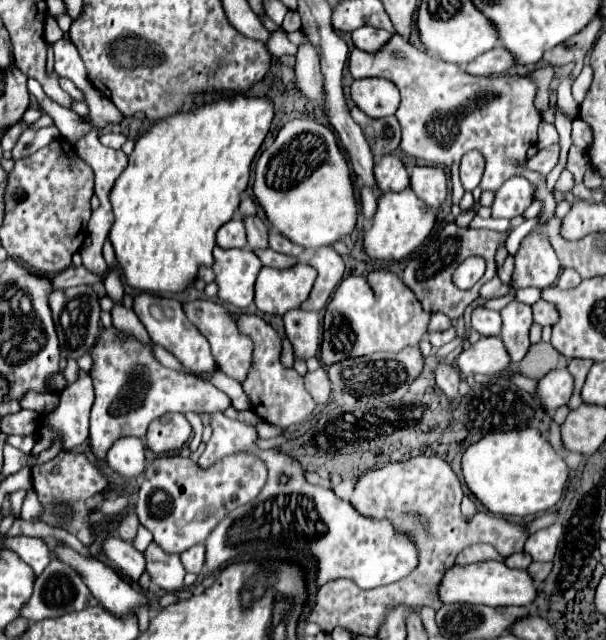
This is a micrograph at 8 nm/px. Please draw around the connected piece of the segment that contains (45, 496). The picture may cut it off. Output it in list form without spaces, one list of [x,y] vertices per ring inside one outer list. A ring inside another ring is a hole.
[[[59,452],[53,460],[49,460],[45,464],[39,464],[39,466],[33,466],[31,468],[31,476],[33,476],[33,490],[37,492],[41,504],[45,506],[45,512],[43,512],[41,520],[47,522],[47,524],[55,524],[55,516],[51,514],[53,502],[71,504],[73,516],[65,522],[63,528],[67,532],[71,532],[73,536],[77,536],[89,548],[95,542],[95,530],[93,530],[93,524],[89,522],[89,516],[93,514],[93,508],[87,506],[87,500],[93,498],[95,494],[101,494],[107,488],[107,484],[109,484],[109,480],[101,474],[101,470],[91,460],[87,460],[85,454]]]

